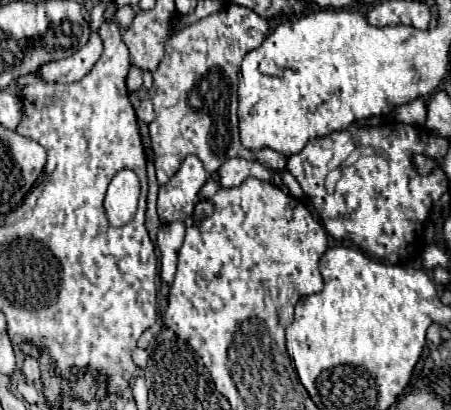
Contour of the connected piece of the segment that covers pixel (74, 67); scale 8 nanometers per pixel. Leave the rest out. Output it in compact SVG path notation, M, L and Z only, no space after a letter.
M97 32L91 34L89 42L77 50L77 54L59 60L59 62L49 62L41 68L41 76L47 82L77 82L81 80L87 72L91 72L91 68L95 66L95 62L101 58L103 52L103 42L99 38Z

